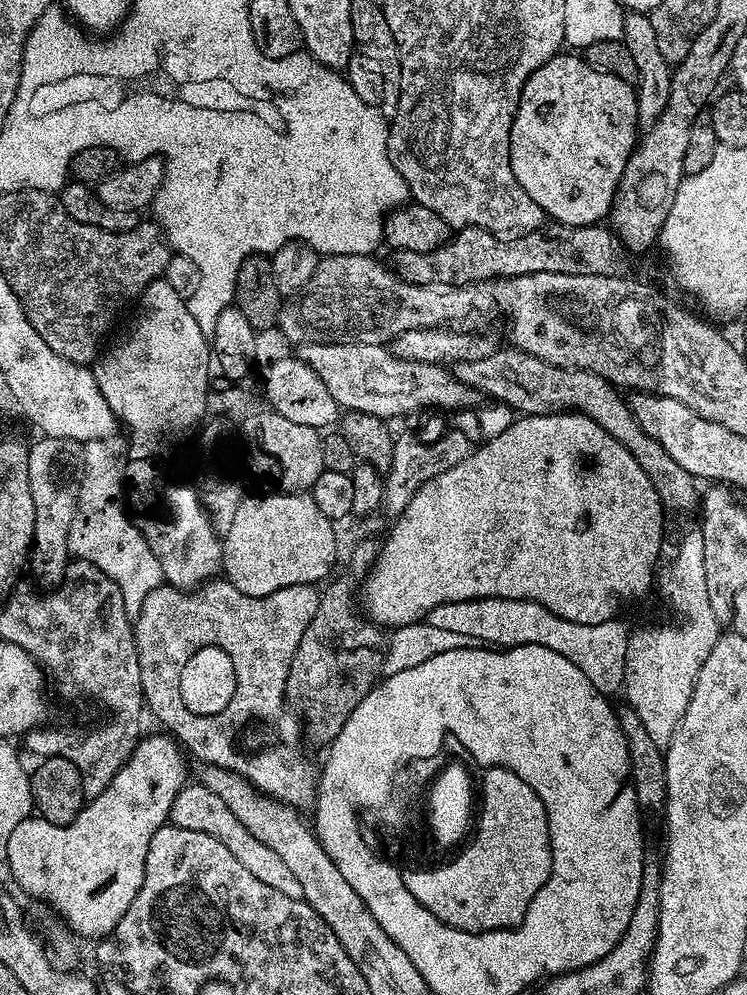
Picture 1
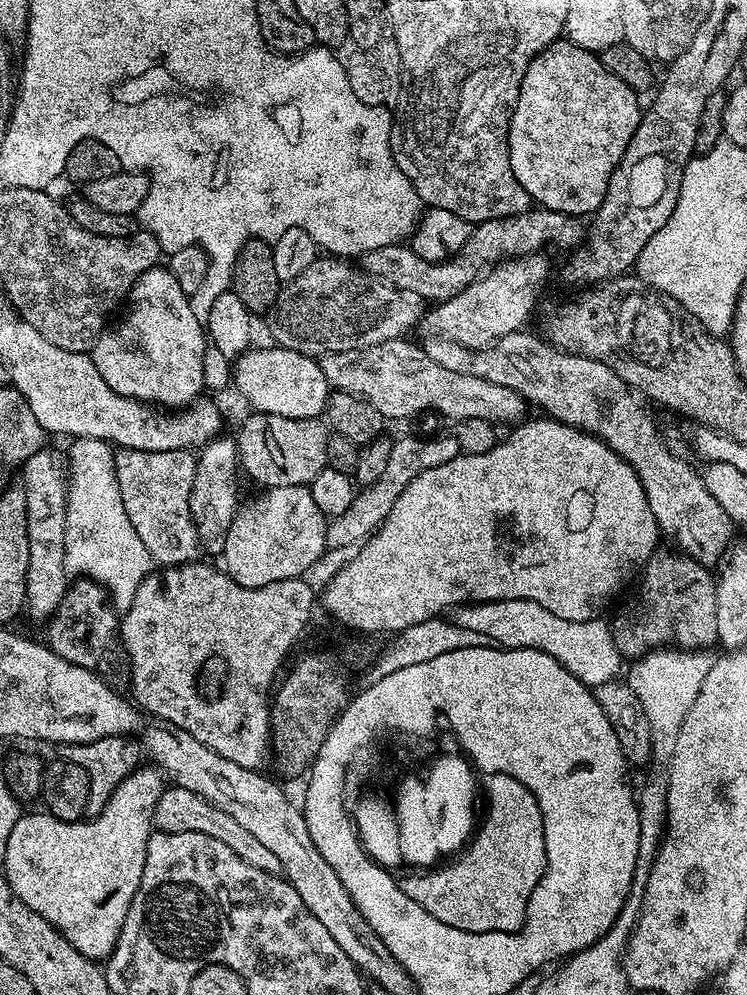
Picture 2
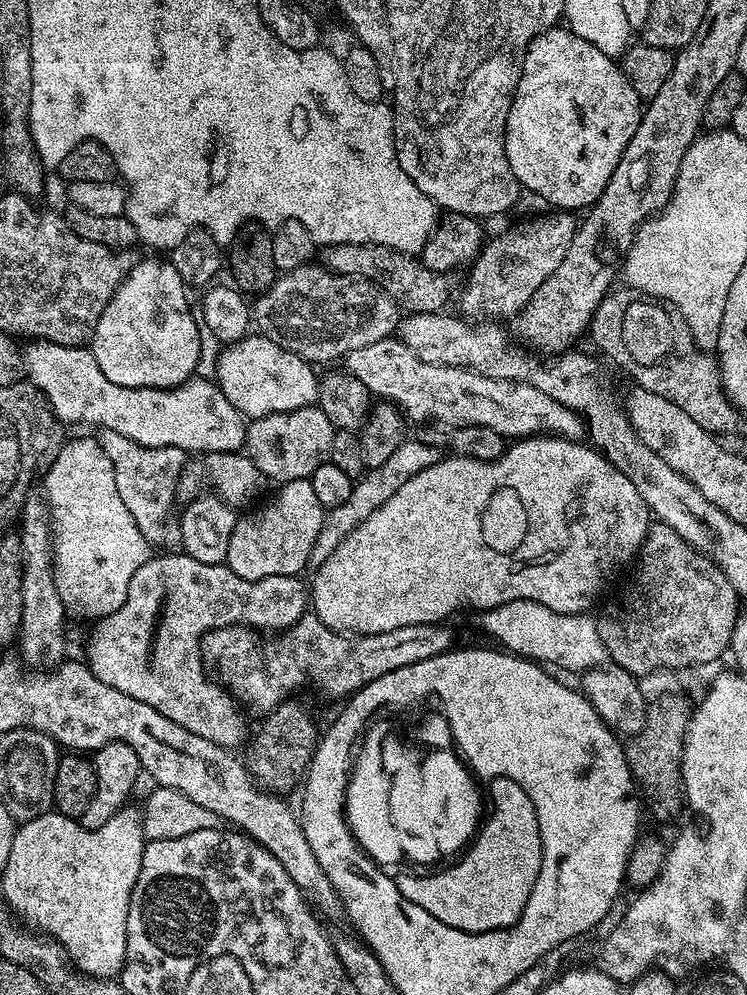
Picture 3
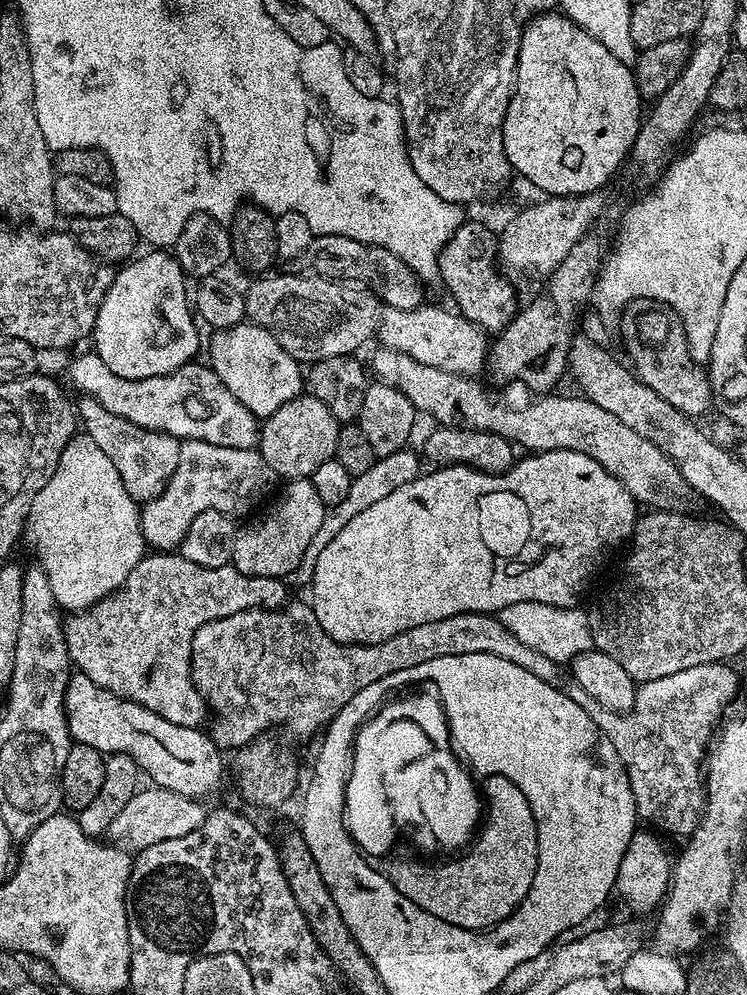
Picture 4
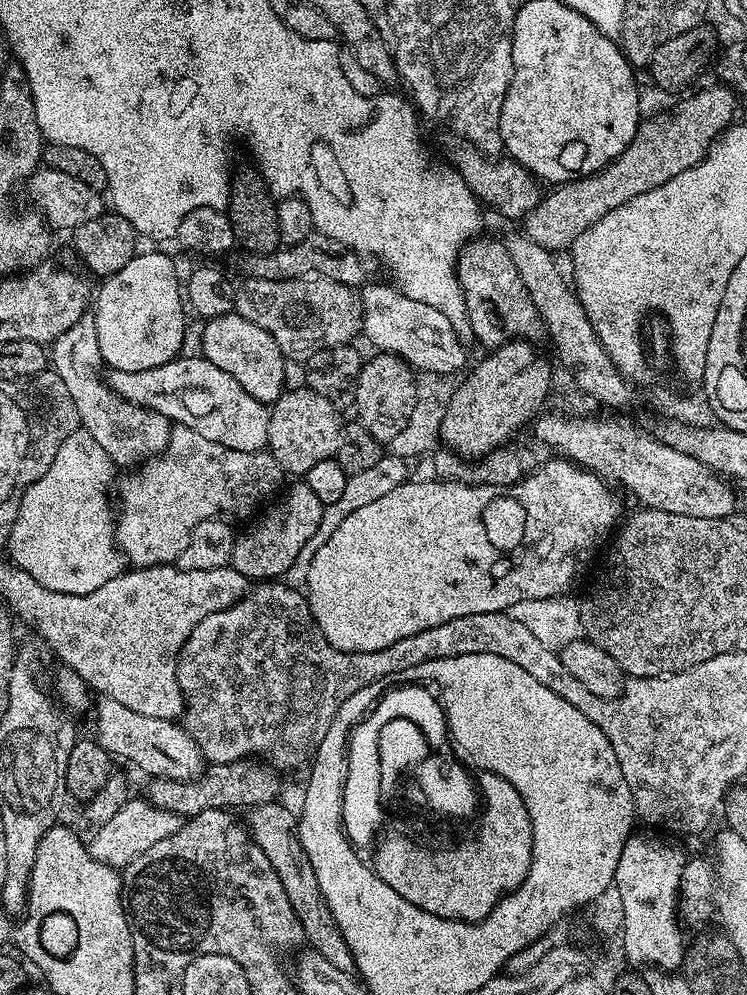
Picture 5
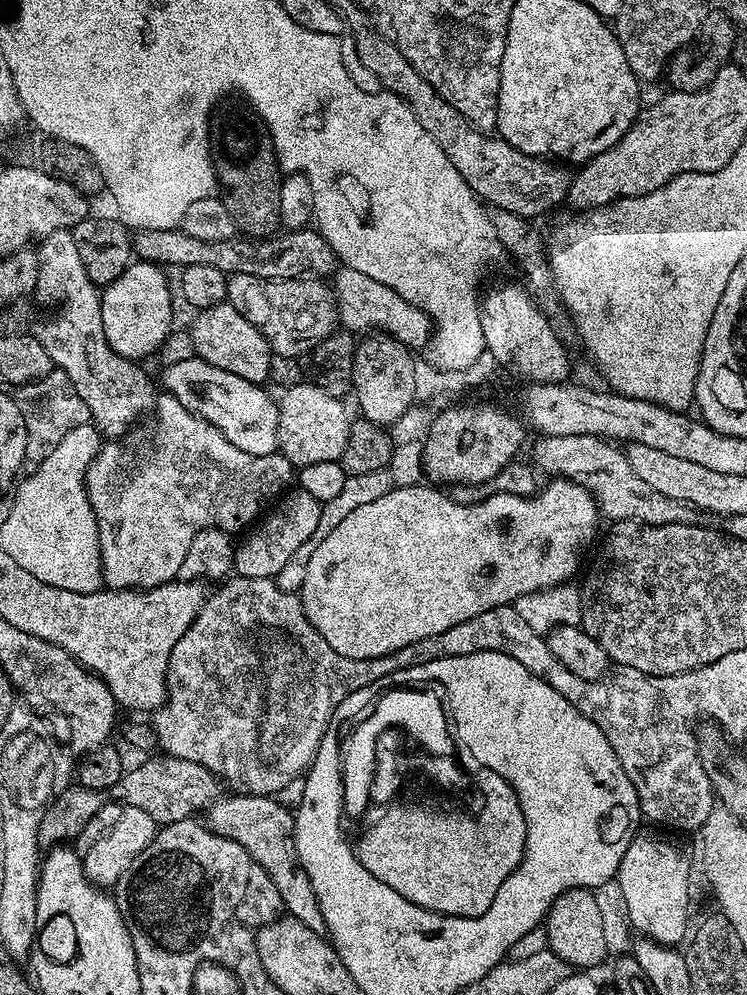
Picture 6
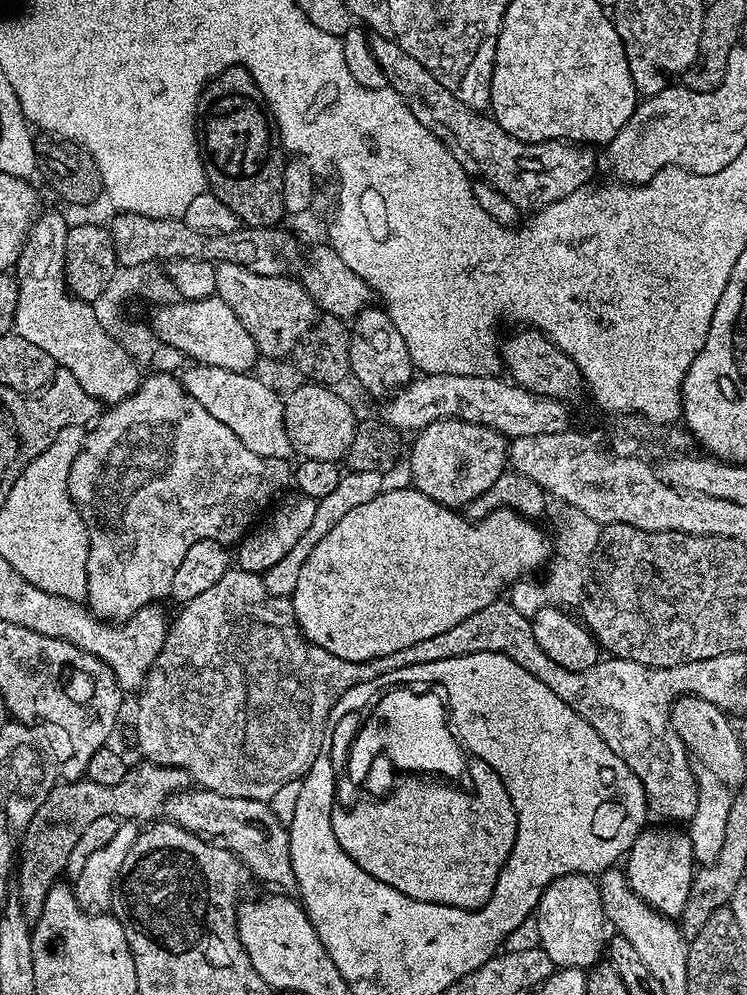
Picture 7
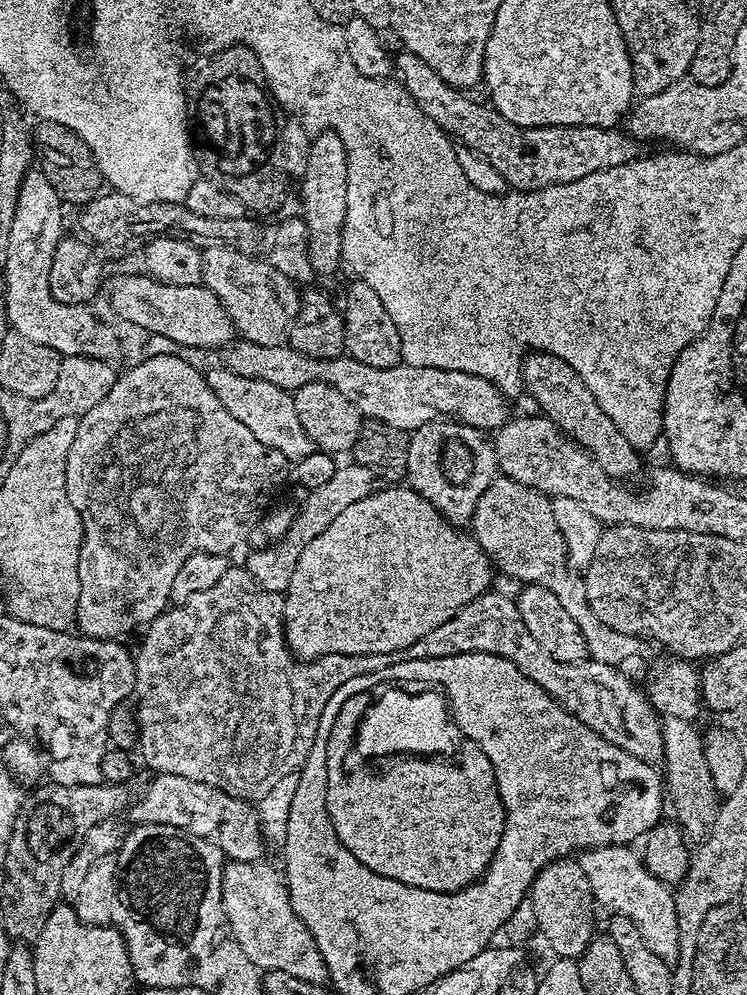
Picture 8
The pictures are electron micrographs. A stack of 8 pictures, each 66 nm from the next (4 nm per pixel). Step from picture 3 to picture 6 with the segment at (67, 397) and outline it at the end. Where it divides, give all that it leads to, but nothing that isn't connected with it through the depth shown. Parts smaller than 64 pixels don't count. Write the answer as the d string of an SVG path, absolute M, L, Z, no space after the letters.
M191 359L176 360L165 370L163 391L212 424L231 444L238 446L238 450L246 450L246 454L255 456L273 455L278 448L277 401L273 397L271 400L259 384L246 382L246 378L238 378L238 374L230 374L230 370L210 366L210 362L205 360Z

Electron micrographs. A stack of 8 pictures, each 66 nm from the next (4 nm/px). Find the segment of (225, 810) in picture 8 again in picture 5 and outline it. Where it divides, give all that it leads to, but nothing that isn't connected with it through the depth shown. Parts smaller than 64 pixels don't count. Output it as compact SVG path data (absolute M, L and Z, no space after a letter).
M273 802L258 805L257 808L251 809L247 816L246 827L252 833L252 839L260 847L262 854L270 858L274 874L278 874L278 882L282 882L282 890L286 890L286 898L290 898L290 906L294 906L298 922L302 922L304 939L310 945L311 951L322 954L322 958L338 966L338 970L355 973L354 954L350 954L350 946L346 946L346 938L342 938L342 930L338 930L338 922L334 922L334 914L330 914L326 898L322 898L322 886L318 886L318 874L314 874L310 858L306 858L306 850L300 841L297 813L283 802Z

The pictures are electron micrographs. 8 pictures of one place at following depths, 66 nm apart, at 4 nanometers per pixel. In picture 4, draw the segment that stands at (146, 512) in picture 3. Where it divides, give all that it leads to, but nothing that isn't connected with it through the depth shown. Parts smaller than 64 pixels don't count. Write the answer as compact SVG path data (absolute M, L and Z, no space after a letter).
M84 398L81 401L81 404L78 404L79 423L82 425L83 431L90 438L94 438L95 444L105 452L106 458L110 458L110 462L114 462L114 466L118 470L118 478L122 478L122 486L126 486L126 494L130 494L130 498L137 502L147 502L160 497L168 484L168 479L172 477L174 466L178 466L180 441L166 432L150 432L147 428L134 426L134 422L110 414L110 410L103 408L96 400Z

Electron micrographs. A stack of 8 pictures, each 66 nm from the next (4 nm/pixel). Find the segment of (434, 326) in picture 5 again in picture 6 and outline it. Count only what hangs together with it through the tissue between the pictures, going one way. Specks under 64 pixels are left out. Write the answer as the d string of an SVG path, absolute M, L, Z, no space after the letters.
M337 267L334 273L334 299L336 302L336 314L341 325L344 324L349 333L368 334L375 330L392 336L411 350L423 349L427 345L434 325L418 306L408 304L394 290L388 286L382 286L382 282L374 282L370 274L361 274L359 270Z

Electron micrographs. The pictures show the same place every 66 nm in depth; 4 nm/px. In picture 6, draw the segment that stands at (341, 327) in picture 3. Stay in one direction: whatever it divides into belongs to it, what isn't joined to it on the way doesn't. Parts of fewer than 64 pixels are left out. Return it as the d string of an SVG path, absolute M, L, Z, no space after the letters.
M238 274L227 277L228 293L227 303L242 314L254 325L266 338L269 348L277 357L280 356L304 356L307 357L312 349L319 346L320 341L333 335L338 328L336 314L336 302L331 291L319 288L319 283L303 280L267 280L266 278L254 278L250 274Z

